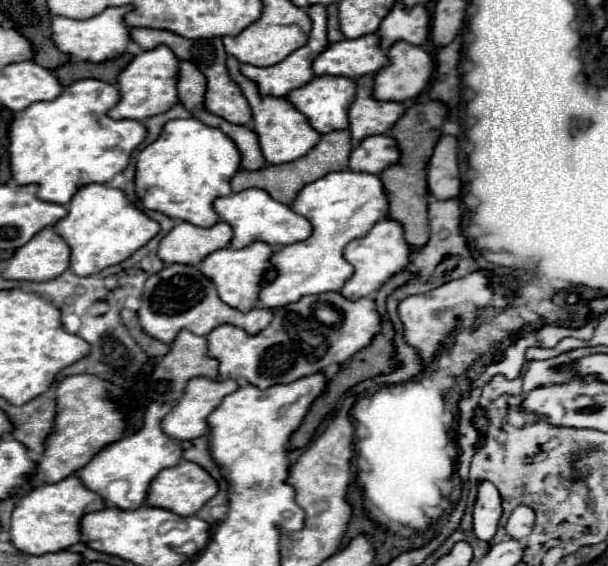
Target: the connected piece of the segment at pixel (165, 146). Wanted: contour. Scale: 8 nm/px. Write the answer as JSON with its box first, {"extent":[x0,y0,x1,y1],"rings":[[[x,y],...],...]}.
{"extent":[135,120,241,228],"rings":[[[171,120],[161,136],[145,146],[137,156],[135,190],[143,206],[167,214],[173,220],[185,220],[193,226],[211,228],[219,222],[213,200],[231,194],[231,178],[241,168],[241,154],[225,132],[201,124],[199,120]]]}

